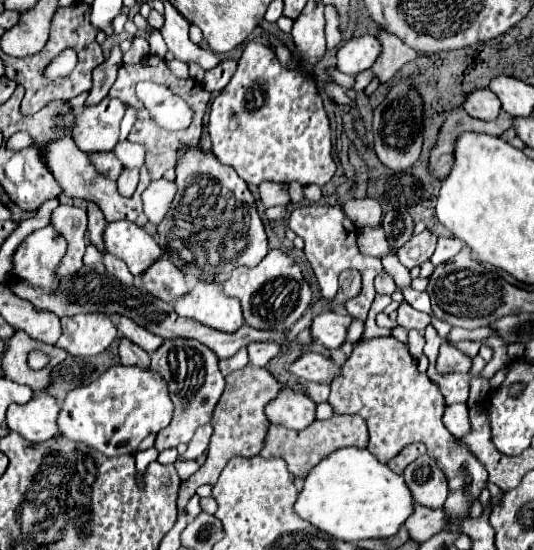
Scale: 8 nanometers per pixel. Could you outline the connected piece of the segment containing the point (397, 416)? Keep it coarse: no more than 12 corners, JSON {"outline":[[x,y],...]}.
{"outline":[[395,337],[361,341],[331,383],[387,463],[425,443],[469,513],[485,467],[443,427],[439,387]]}

